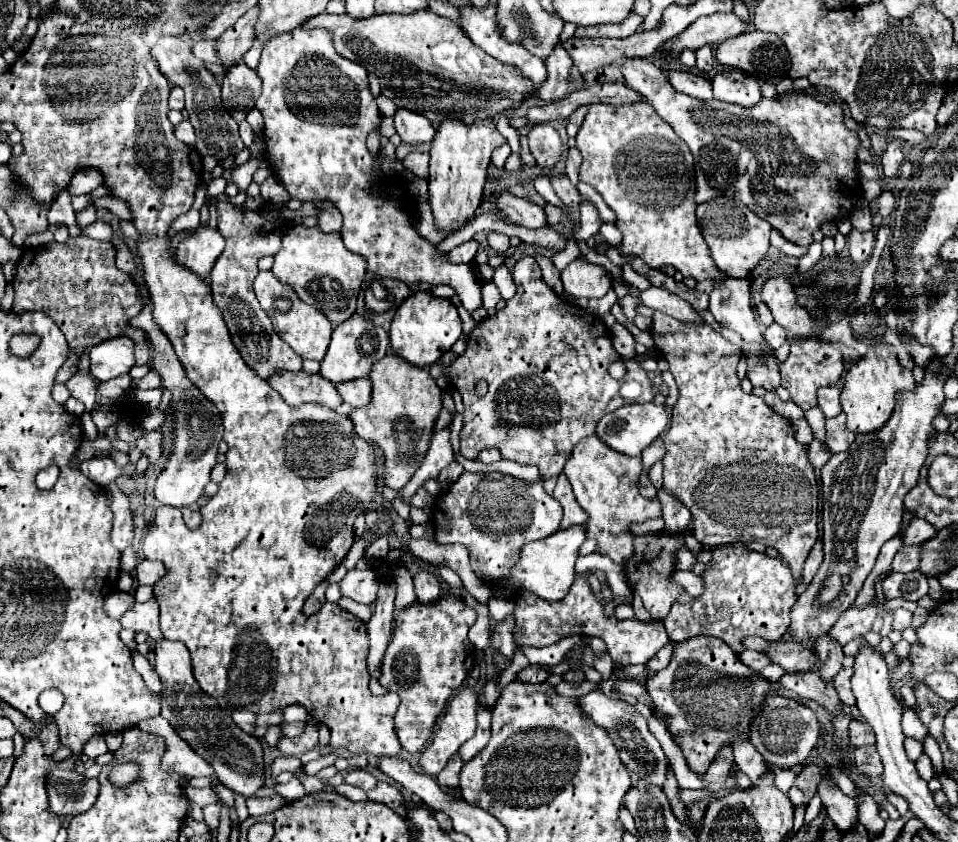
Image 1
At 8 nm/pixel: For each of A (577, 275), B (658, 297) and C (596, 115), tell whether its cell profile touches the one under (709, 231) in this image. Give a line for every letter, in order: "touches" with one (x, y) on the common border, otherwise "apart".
A: apart
B: apart
C: touches (707, 243)

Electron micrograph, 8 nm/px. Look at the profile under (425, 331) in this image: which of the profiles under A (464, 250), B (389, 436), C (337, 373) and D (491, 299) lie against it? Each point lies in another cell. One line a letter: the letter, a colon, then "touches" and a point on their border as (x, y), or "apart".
A: apart
B: touches (406, 361)
C: touches (388, 341)
D: apart

